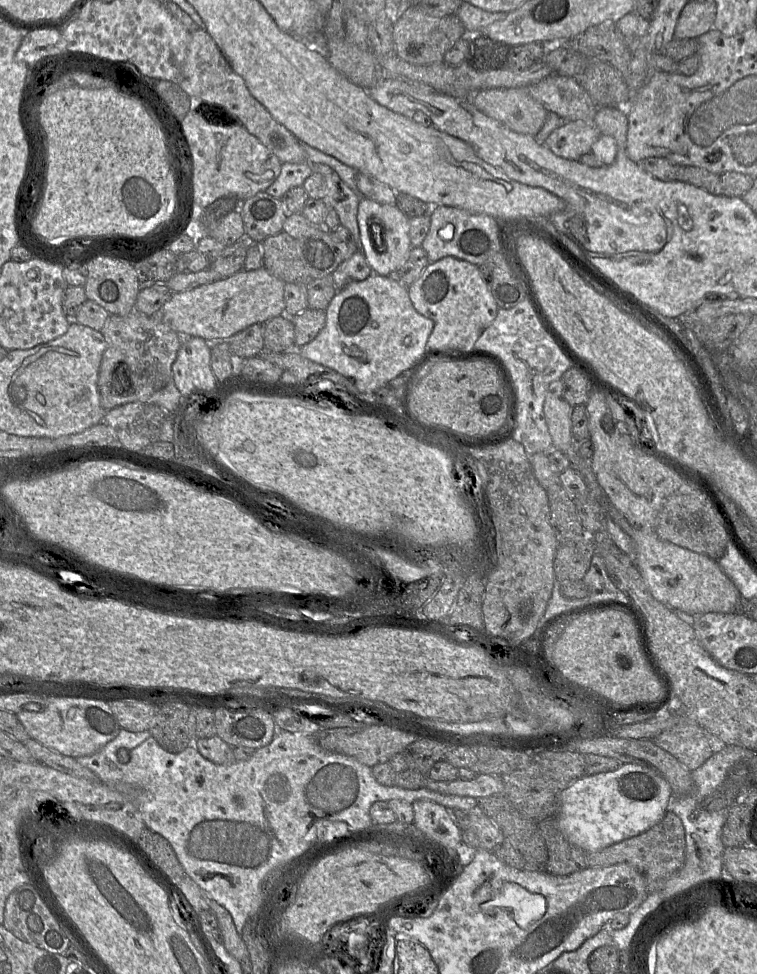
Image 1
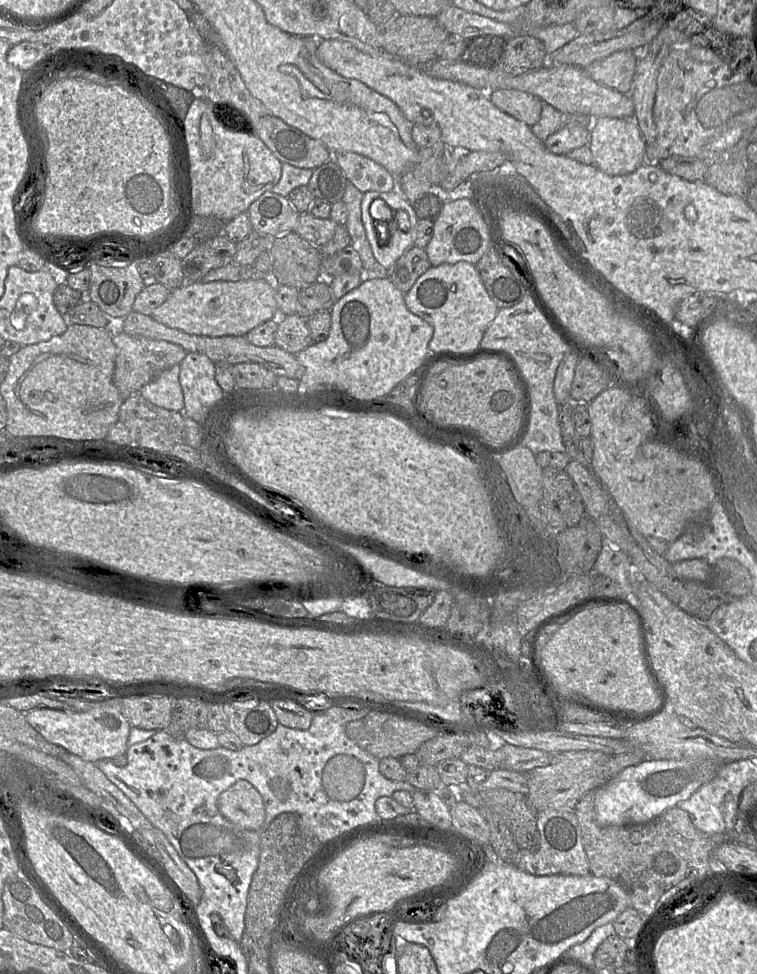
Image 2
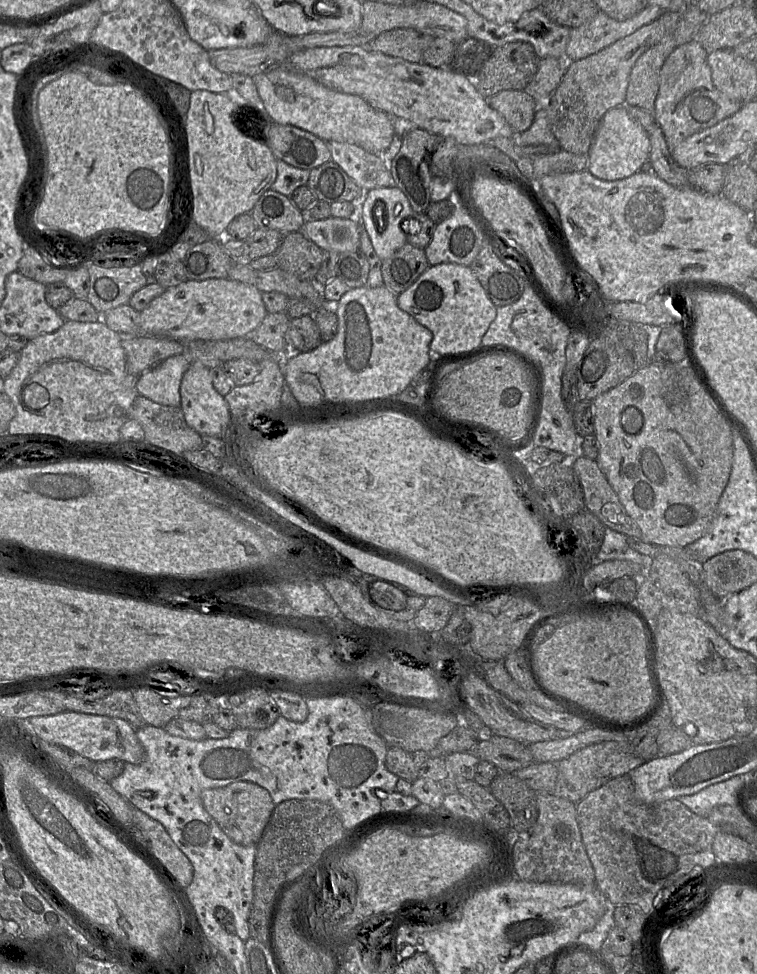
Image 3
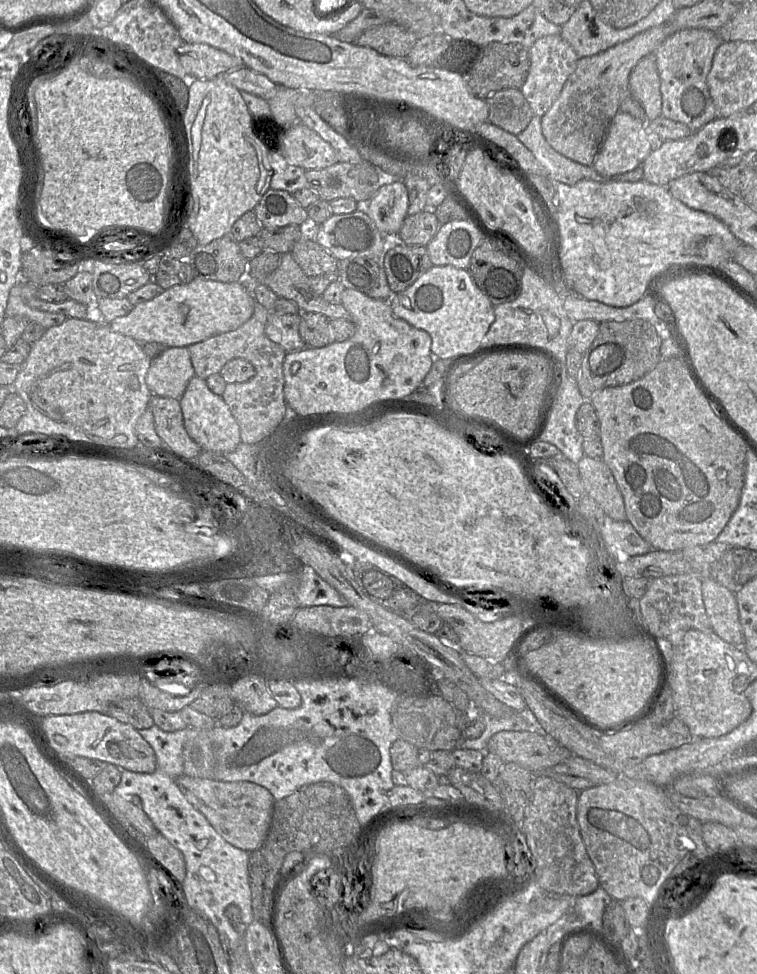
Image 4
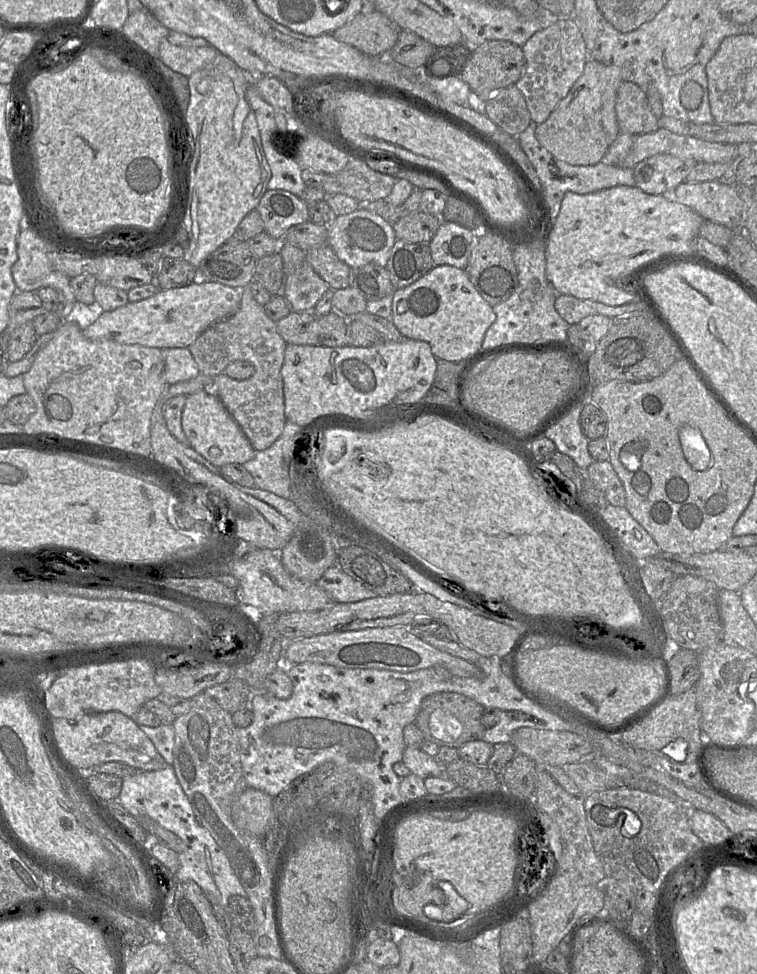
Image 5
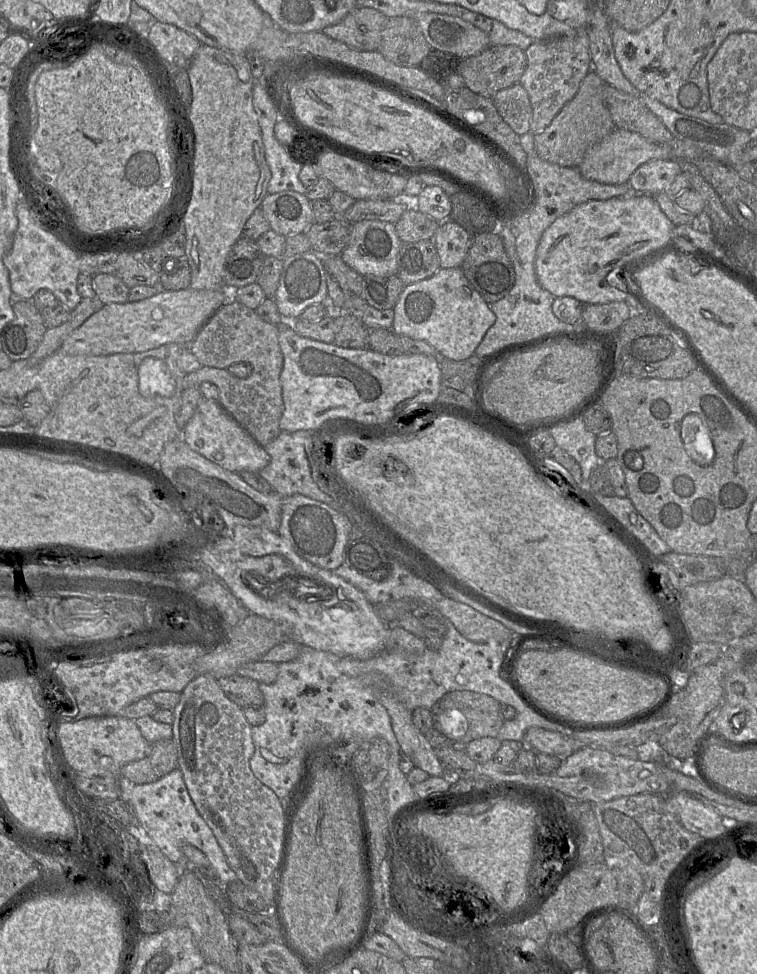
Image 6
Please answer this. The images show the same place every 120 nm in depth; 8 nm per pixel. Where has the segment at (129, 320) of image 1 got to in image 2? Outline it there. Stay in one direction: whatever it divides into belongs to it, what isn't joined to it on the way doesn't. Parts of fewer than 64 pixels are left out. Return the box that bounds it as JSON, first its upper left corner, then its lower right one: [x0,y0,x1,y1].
[112,326,187,400]

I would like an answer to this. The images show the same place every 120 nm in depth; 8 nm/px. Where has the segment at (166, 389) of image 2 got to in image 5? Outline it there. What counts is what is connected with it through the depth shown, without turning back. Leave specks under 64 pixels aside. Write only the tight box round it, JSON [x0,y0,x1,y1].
[162,348,200,385]

